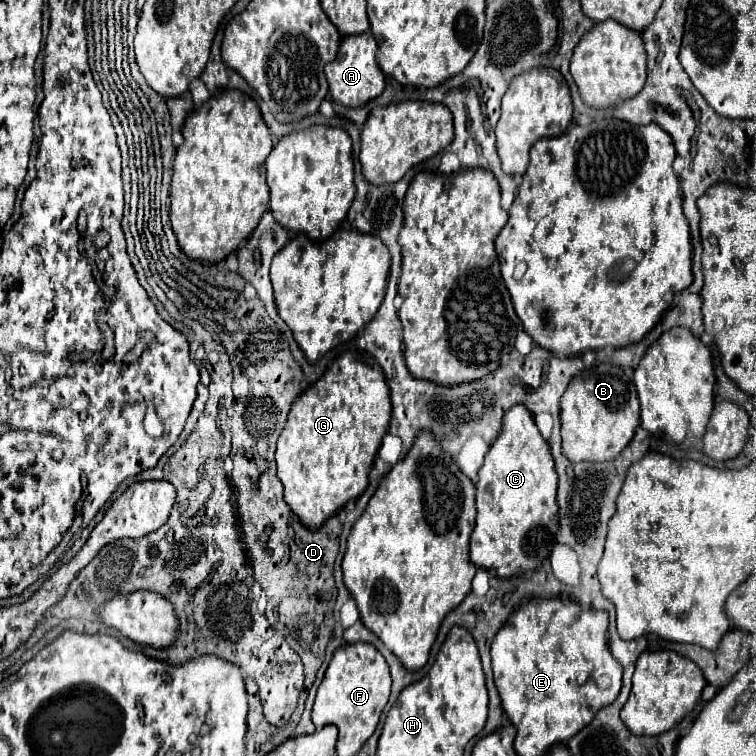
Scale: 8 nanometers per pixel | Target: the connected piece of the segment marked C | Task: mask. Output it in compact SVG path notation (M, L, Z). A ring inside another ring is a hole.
M525 405L511 407L503 417L503 427L476 483L476 523L471 533L471 561L477 567L495 569L499 577L535 571L553 549L557 529L547 529L557 517L557 473L549 443L541 437L533 415ZM535 529L535 535L529 535Z

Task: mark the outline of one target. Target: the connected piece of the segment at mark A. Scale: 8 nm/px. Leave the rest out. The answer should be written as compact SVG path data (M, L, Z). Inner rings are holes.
M371 31L361 35L345 35L341 39L337 57L325 65L325 75L333 101L347 107L359 107L381 95L385 87L385 73L379 69L375 55L377 55L377 41L373 39Z

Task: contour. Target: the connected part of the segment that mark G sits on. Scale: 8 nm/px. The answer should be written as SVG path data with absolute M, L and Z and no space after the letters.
M361 351L359 353L343 353L325 373L323 377L305 389L291 405L287 425L277 441L277 477L285 489L285 501L293 509L293 513L307 527L319 527L325 519L335 515L345 507L347 501L357 499L367 487L369 467L377 455L383 435L387 433L391 417L391 401L389 387L385 383L385 375L379 363Z

